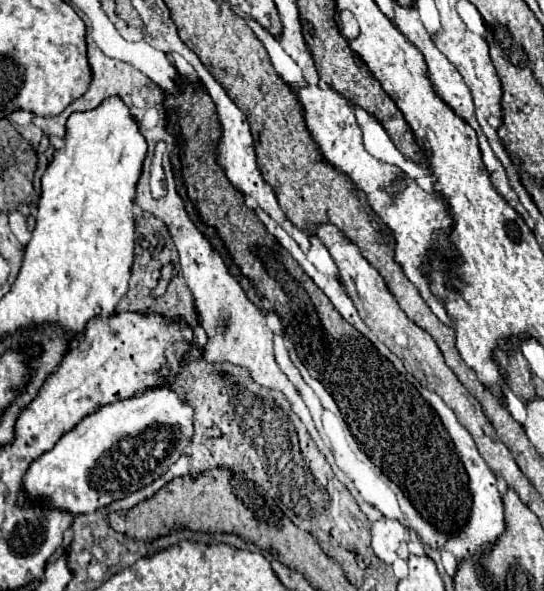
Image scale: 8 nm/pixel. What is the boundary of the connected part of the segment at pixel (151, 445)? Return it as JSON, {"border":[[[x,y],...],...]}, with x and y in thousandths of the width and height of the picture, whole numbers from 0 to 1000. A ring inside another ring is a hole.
{"border":[[[274,657],[270,663],[186,687],[178,697],[156,704],[131,731],[112,738],[112,745],[64,782],[42,805],[42,826],[35,843],[46,856],[72,853],[90,863],[112,863],[127,870],[164,870],[208,846],[219,846],[292,809],[325,775],[347,758],[355,738],[355,694],[336,684],[322,663],[307,657]]]}

